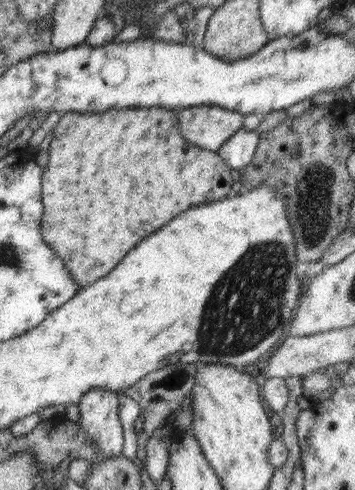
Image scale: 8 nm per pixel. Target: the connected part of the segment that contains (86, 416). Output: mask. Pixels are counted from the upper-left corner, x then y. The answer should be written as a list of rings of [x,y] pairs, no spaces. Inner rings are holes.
[[[106,388],[88,390],[78,402],[82,430],[92,438],[106,459],[117,457],[123,450],[124,436],[118,405],[118,393]]]

